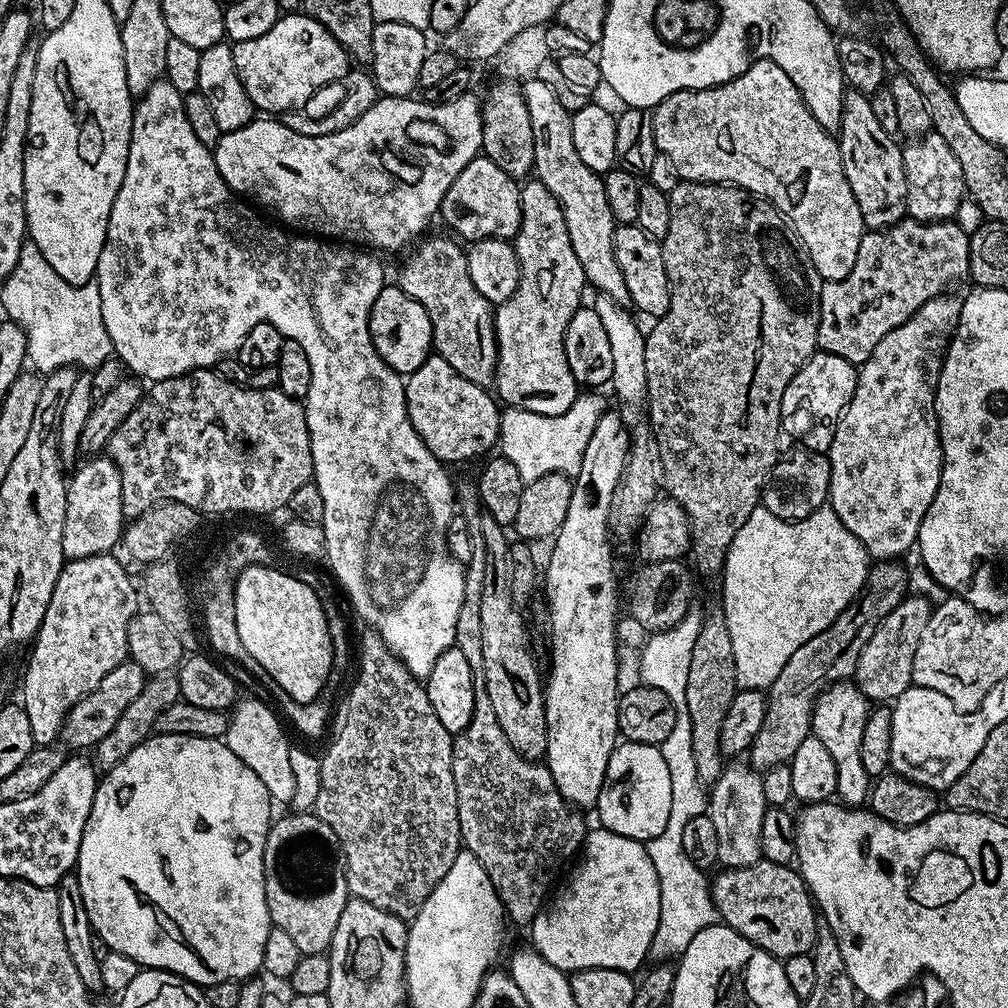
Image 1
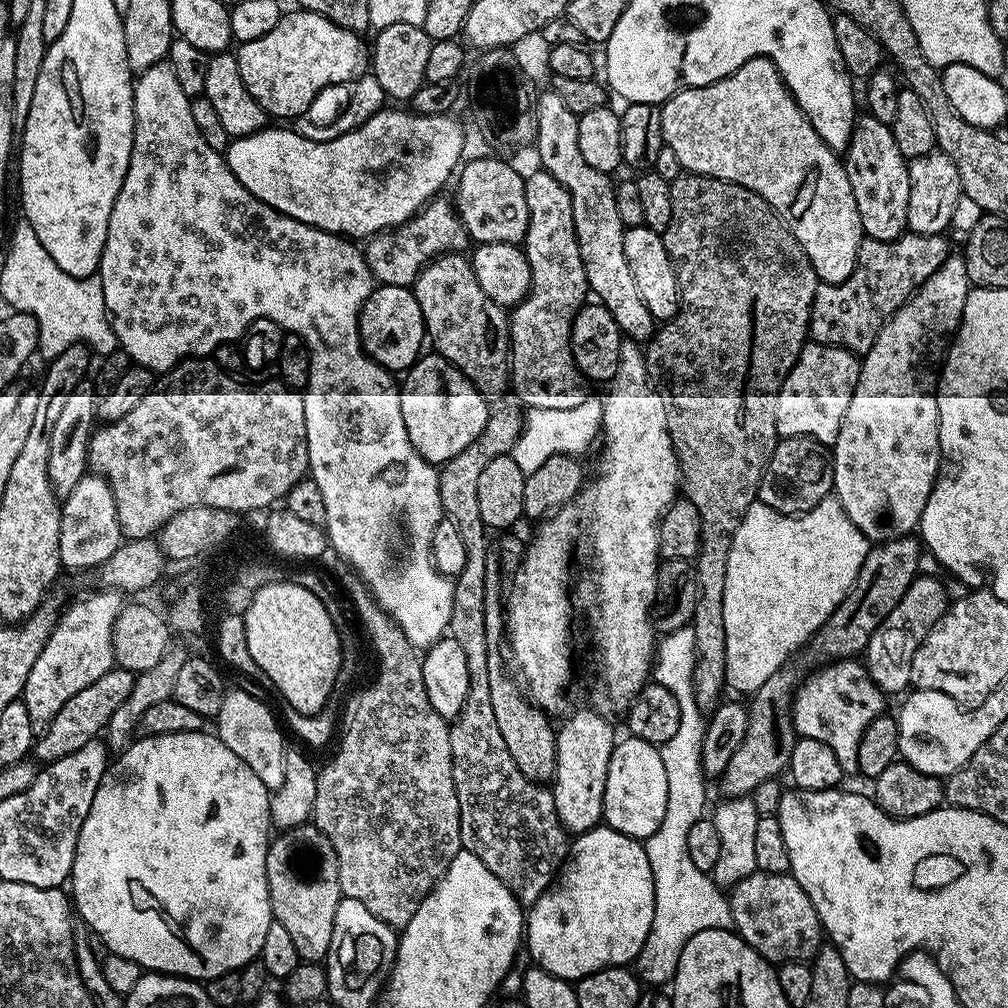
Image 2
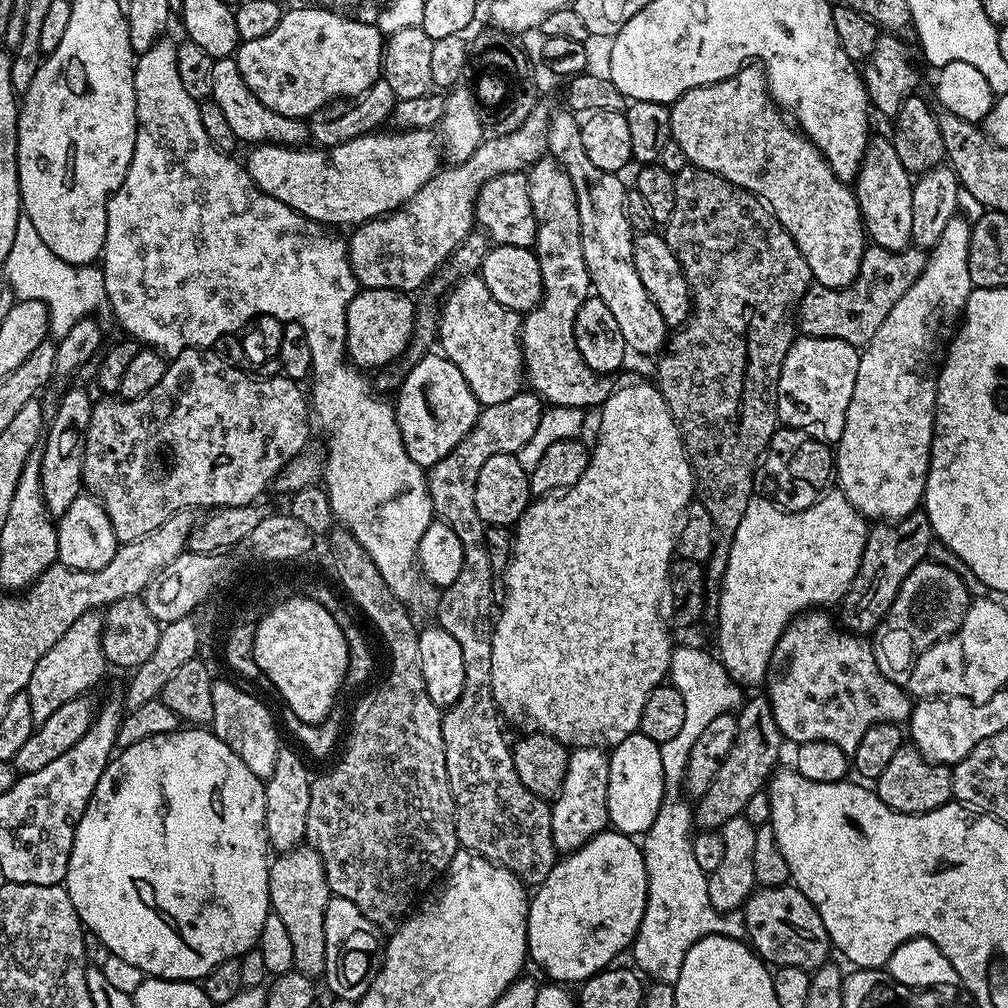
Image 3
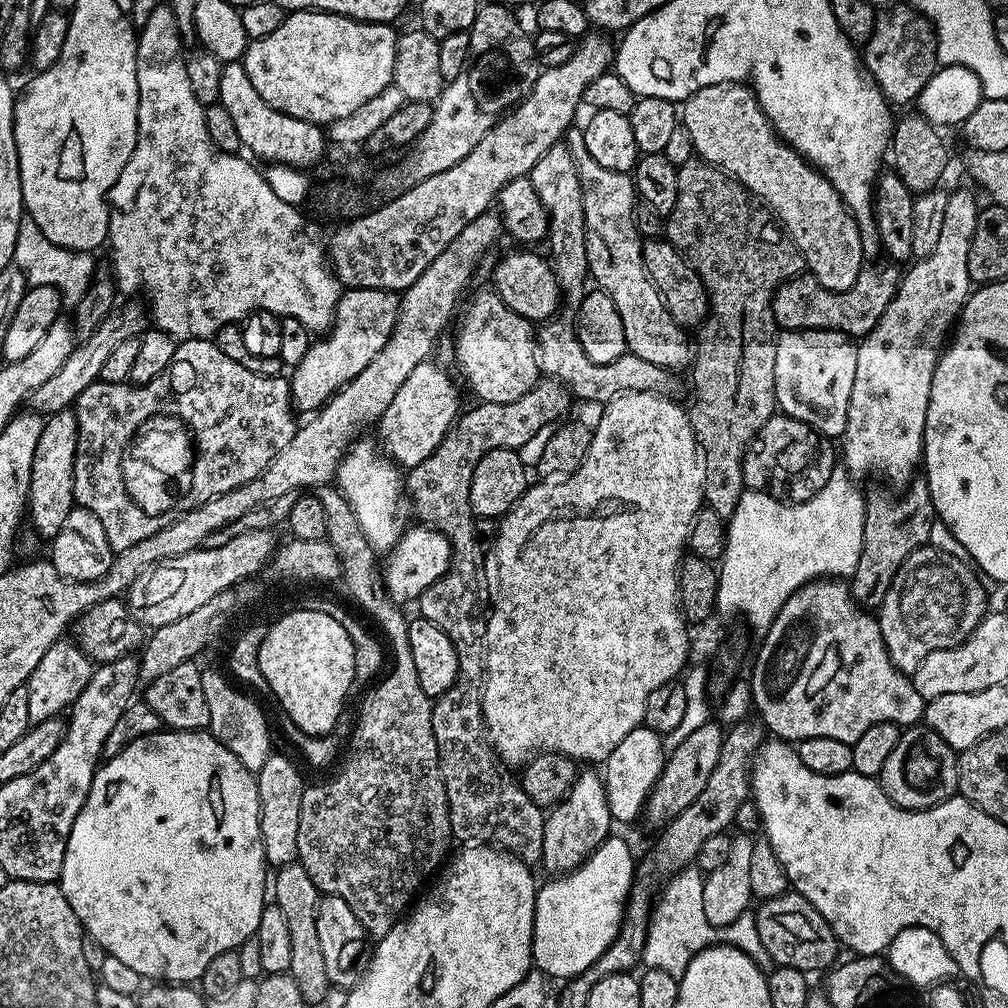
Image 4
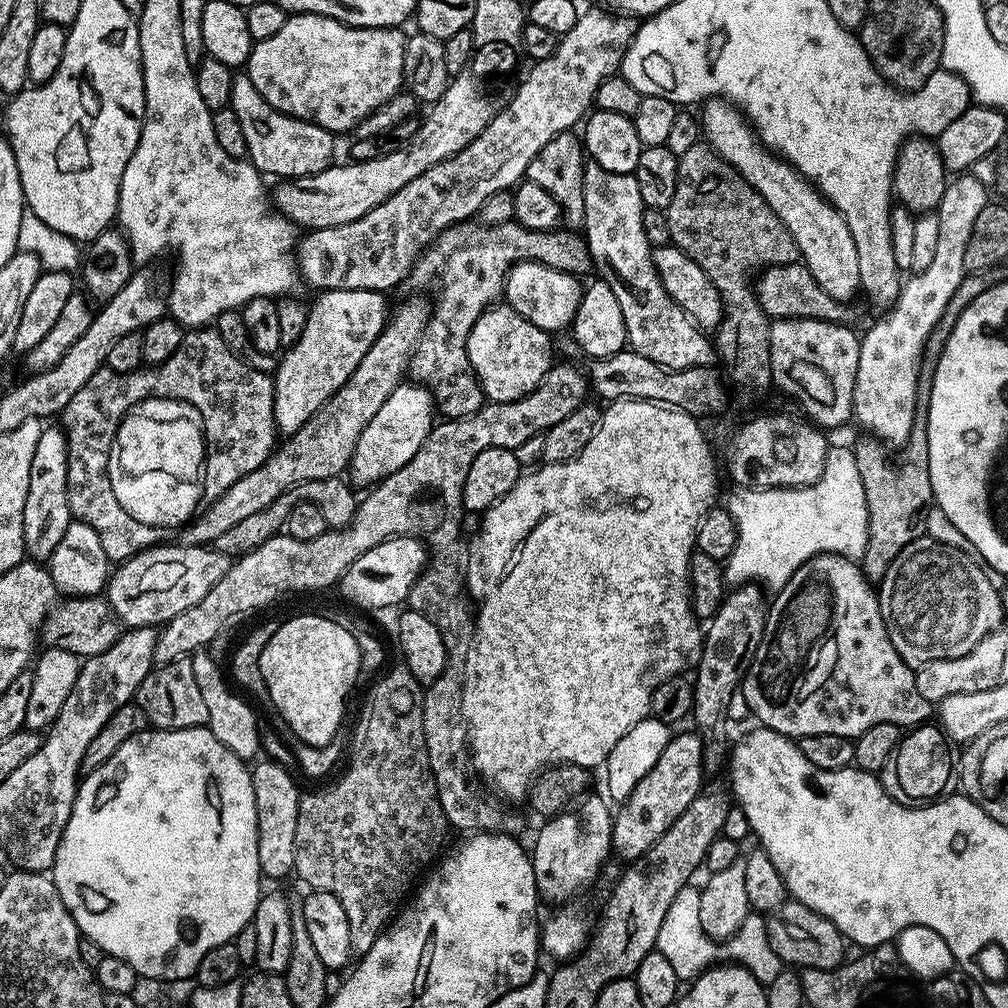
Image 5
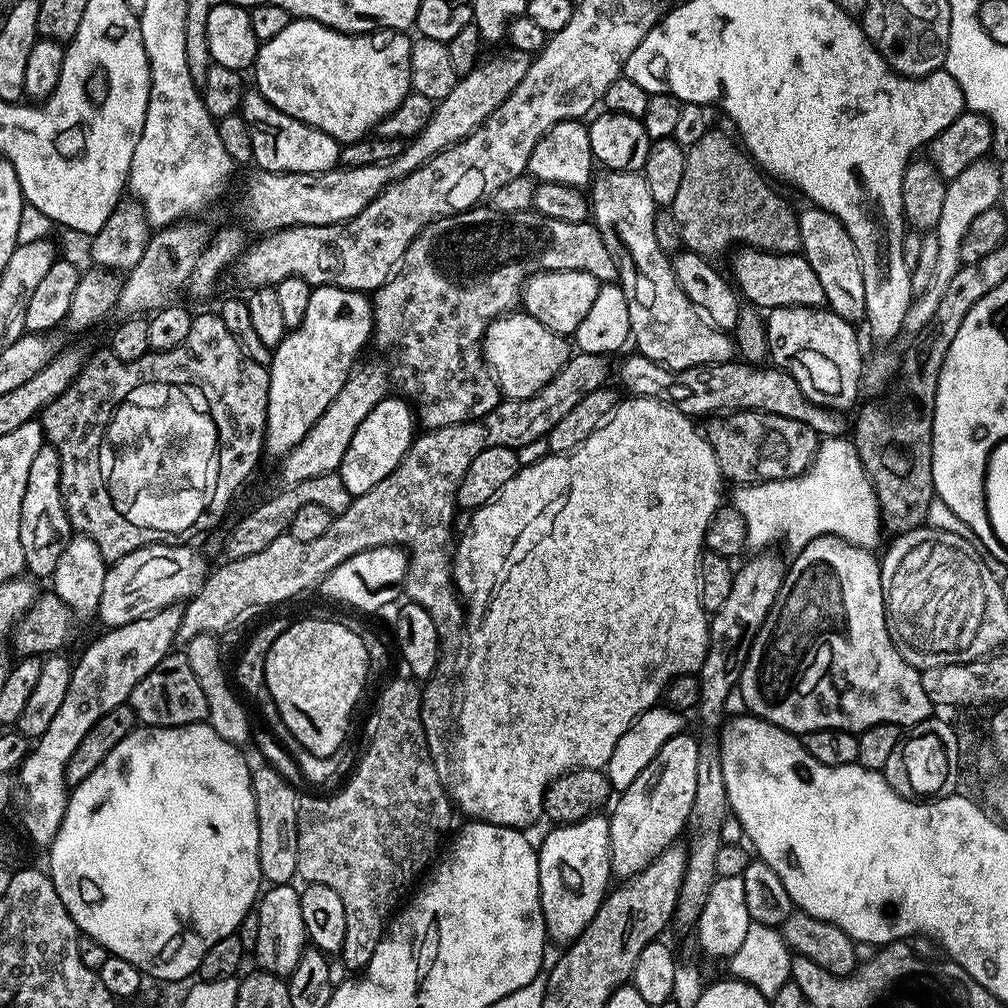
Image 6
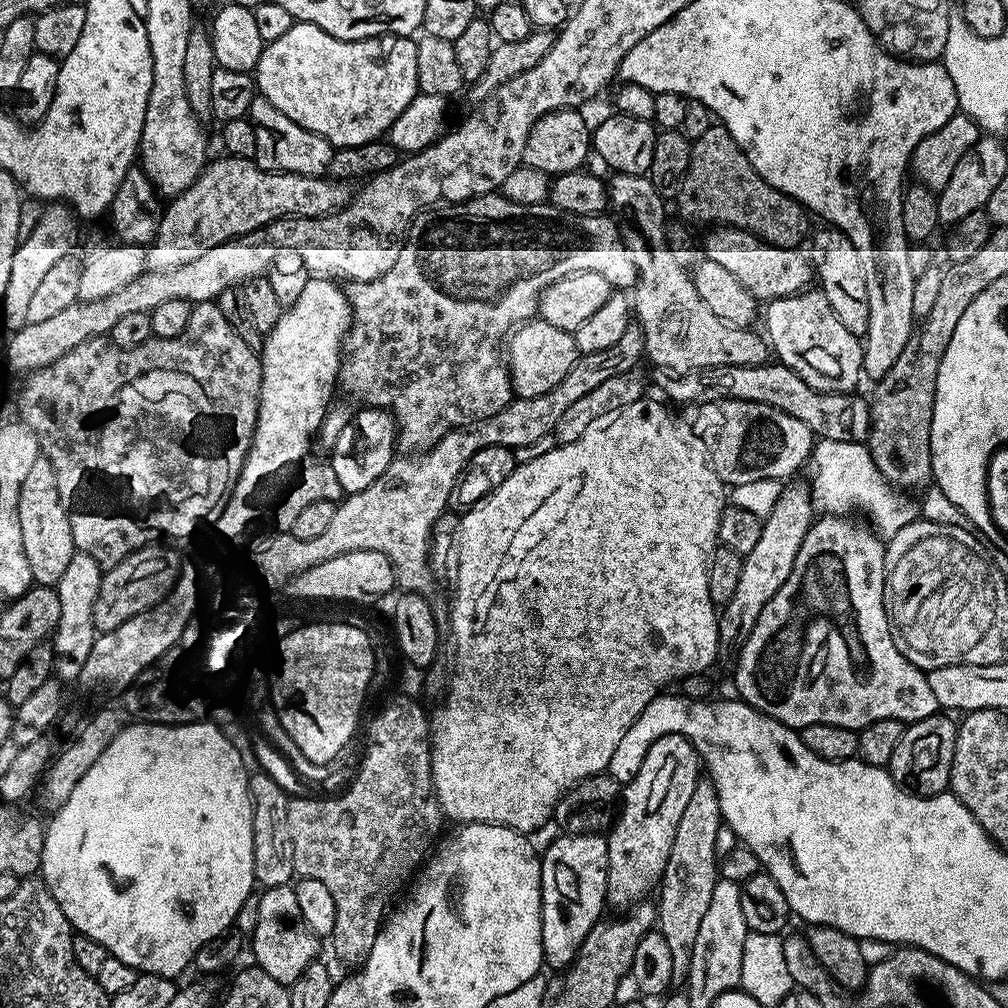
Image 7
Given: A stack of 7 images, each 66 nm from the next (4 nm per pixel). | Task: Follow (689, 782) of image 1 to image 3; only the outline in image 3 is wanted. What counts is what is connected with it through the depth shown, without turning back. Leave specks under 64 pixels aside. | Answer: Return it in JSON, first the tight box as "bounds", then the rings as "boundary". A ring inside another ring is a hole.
{"bounds":[630,645,746,985],"boundary":[[[679,645],[673,649],[669,668],[669,681],[682,695],[685,703],[685,721],[674,738],[660,745],[664,798],[654,822],[642,836],[644,865],[648,868],[648,897],[640,929],[637,930],[630,949],[631,963],[649,981],[658,984],[676,985],[685,954],[694,942],[704,936],[733,936],[735,940],[744,940],[746,936],[743,911],[720,912],[710,902],[708,873],[702,870],[702,866],[698,866],[692,849],[694,808],[683,794],[690,750],[701,737],[708,719],[706,664],[711,660],[711,656],[704,650]]]}

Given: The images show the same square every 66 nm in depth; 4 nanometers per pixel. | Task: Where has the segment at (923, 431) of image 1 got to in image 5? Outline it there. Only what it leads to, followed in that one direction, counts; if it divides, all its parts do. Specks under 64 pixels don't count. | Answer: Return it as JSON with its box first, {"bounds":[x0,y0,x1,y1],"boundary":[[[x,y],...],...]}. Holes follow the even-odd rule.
{"bounds":[852,174,990,446],"boundary":[[[960,174],[949,179],[942,195],[940,207],[935,210],[938,218],[938,243],[934,259],[926,270],[909,275],[903,281],[895,304],[891,305],[889,316],[884,316],[868,333],[860,336],[860,353],[858,354],[858,370],[854,378],[854,398],[852,399],[852,415],[855,423],[860,423],[865,433],[871,434],[888,446],[903,446],[910,438],[912,424],[916,418],[916,395],[918,394],[921,357],[931,331],[939,324],[943,312],[949,305],[954,290],[958,289],[966,275],[964,259],[966,246],[970,242],[970,234],[974,230],[974,221],[978,213],[990,203],[988,188],[976,174]]]}

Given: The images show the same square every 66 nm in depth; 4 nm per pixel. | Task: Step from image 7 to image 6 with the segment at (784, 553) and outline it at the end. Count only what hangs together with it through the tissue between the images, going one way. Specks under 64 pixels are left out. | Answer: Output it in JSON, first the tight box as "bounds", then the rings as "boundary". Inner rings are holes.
{"bounds":[695,550,785,729],"boundary":[[[764,550],[753,560],[735,569],[726,602],[717,612],[711,613],[708,625],[708,649],[698,673],[700,682],[700,701],[696,703],[695,715],[700,715],[700,724],[704,728],[719,729],[726,720],[726,698],[730,690],[738,687],[740,675],[746,666],[746,658],[754,646],[762,622],[770,614],[778,598],[778,590],[784,581],[785,561],[780,561],[772,550]]]}

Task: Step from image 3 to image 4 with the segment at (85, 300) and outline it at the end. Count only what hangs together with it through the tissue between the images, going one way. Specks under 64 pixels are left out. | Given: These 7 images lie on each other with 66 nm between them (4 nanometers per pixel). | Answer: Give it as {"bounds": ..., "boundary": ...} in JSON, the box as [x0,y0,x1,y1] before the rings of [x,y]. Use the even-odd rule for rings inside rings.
{"bounds":[12,214,98,306],"boundary":[[[27,214],[20,219],[18,238],[14,242],[12,258],[15,267],[24,273],[24,278],[29,285],[50,286],[52,284],[59,290],[63,303],[68,306],[76,305],[86,294],[98,267],[95,255],[87,252],[72,252],[68,248],[50,242],[50,238],[42,234],[38,222],[34,222]]]}

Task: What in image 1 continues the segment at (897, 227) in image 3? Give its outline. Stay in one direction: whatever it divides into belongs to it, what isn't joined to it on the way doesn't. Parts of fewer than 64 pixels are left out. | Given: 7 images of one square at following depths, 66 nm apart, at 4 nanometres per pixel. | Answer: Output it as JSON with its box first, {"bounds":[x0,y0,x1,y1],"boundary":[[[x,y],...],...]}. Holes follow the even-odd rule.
{"bounds":[838,91,907,231],"boundary":[[[845,91],[838,129],[840,157],[843,173],[869,231],[888,228],[907,215],[904,151],[899,143],[896,145],[896,139],[893,133],[882,130],[878,118],[874,118],[872,101],[865,93]]]}

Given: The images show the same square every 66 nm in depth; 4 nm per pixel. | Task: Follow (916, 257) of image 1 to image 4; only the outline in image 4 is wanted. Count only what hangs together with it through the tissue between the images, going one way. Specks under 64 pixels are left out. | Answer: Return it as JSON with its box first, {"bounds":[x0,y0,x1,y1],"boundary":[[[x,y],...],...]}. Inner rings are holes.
{"bounds":[772,263,902,338],"boundary":[[[885,263],[876,264],[873,268],[861,268],[854,286],[841,292],[822,286],[822,282],[818,282],[818,278],[810,274],[801,274],[793,280],[785,280],[772,294],[772,309],[777,325],[789,332],[830,330],[853,338],[868,336],[870,330],[878,326],[878,318],[886,314],[886,306],[890,306],[902,279],[901,269],[896,269],[899,267],[895,263]]]}

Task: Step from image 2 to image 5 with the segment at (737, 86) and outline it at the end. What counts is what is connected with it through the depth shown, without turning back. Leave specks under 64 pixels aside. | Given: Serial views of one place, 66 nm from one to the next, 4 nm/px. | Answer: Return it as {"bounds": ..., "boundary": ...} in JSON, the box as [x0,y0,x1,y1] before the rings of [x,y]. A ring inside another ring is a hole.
{"bounds":[701,97,861,302],"boundary":[[[712,97],[703,103],[701,110],[701,131],[708,146],[713,148],[726,163],[734,166],[738,174],[742,174],[742,178],[746,178],[746,182],[750,182],[750,186],[754,186],[754,190],[762,194],[762,198],[766,198],[770,210],[774,210],[774,214],[778,214],[786,230],[790,230],[800,251],[800,260],[808,267],[810,274],[814,274],[814,282],[818,282],[818,286],[822,286],[822,290],[826,290],[830,298],[845,302],[851,301],[851,296],[861,291],[858,246],[854,246],[854,234],[850,234],[850,226],[846,226],[844,215],[797,168],[793,168],[787,160],[763,146],[759,136],[753,131],[752,125],[735,105],[720,97]]]}

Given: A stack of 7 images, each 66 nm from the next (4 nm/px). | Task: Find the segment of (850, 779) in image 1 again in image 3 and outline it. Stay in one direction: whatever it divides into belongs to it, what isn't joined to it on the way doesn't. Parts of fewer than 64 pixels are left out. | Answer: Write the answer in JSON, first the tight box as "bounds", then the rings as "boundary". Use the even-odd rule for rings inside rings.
{"bounds":[766,610,914,754],"boundary":[[[824,610],[801,612],[788,623],[784,633],[772,651],[766,677],[766,695],[772,703],[781,737],[792,740],[793,745],[825,740],[834,742],[842,751],[851,754],[858,750],[862,734],[875,724],[900,724],[912,715],[914,700],[897,681],[886,678],[881,661],[872,653],[863,635],[845,630],[835,619],[831,620]]]}

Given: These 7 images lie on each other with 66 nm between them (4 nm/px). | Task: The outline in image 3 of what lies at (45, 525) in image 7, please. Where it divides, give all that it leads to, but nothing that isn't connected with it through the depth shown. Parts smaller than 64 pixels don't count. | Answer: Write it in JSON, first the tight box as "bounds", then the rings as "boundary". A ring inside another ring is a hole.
{"bounds":[39,388,94,518],"boundary":[[[71,388],[67,389],[69,392],[65,396],[59,397],[56,410],[51,413],[50,423],[42,436],[42,451],[39,453],[42,498],[46,502],[46,510],[54,518],[66,514],[66,510],[70,510],[70,502],[82,495],[84,488],[84,451],[94,400],[82,389]]]}

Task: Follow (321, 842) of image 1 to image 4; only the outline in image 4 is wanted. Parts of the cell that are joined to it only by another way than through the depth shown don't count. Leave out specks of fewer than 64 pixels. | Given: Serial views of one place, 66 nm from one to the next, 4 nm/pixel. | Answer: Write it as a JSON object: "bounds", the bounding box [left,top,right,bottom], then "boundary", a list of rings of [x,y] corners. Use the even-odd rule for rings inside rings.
{"bounds":[274,862,329,1006],"boundary":[[[298,862],[285,864],[283,868],[275,873],[274,884],[275,880],[276,896],[274,896],[274,902],[282,910],[283,916],[286,917],[286,927],[290,929],[290,966],[287,973],[294,978],[294,983],[298,985],[298,990],[302,993],[305,1005],[320,1006],[329,988],[329,982],[326,978],[326,965],[324,959],[322,959],[322,945],[320,945],[318,939],[318,922],[316,921],[316,907],[322,893],[310,878],[310,874],[306,874],[306,870]]]}

